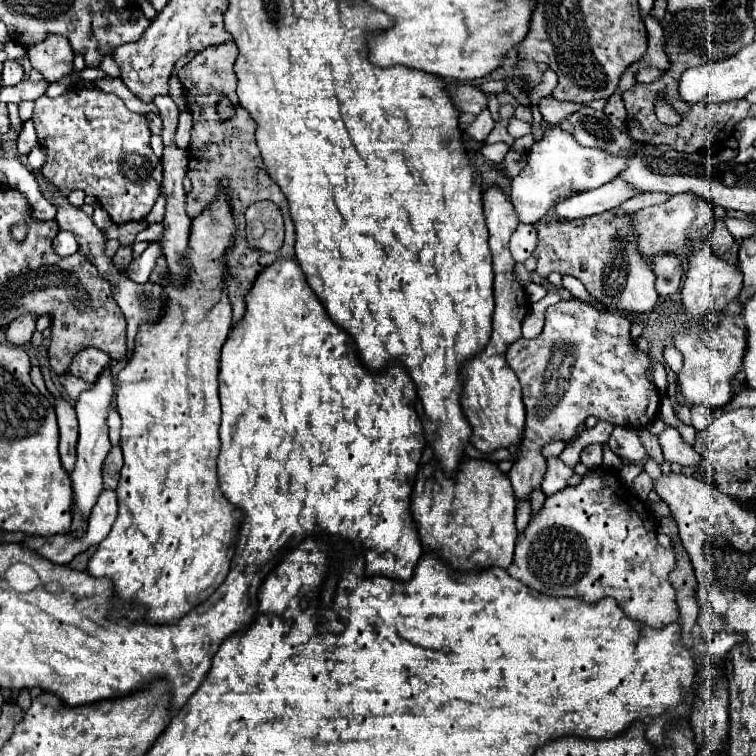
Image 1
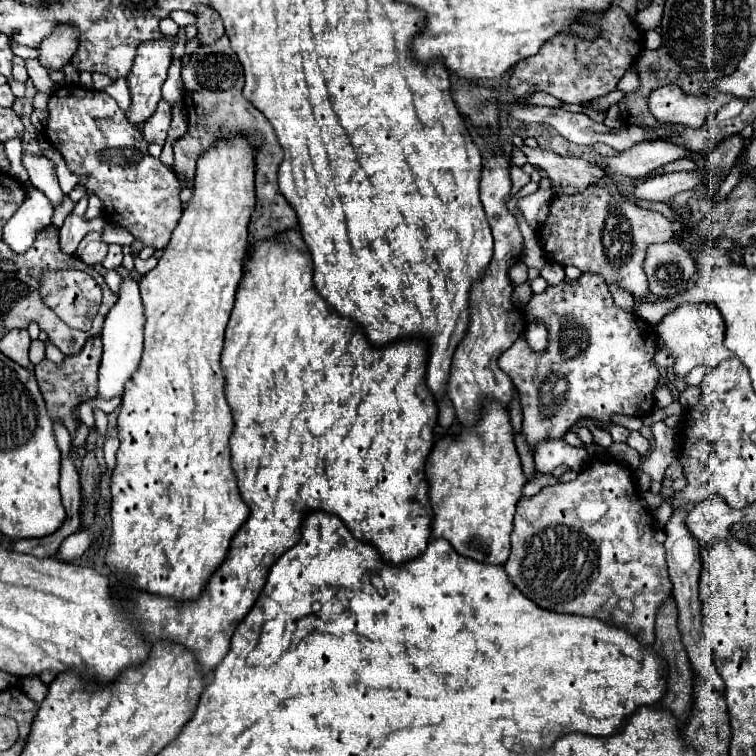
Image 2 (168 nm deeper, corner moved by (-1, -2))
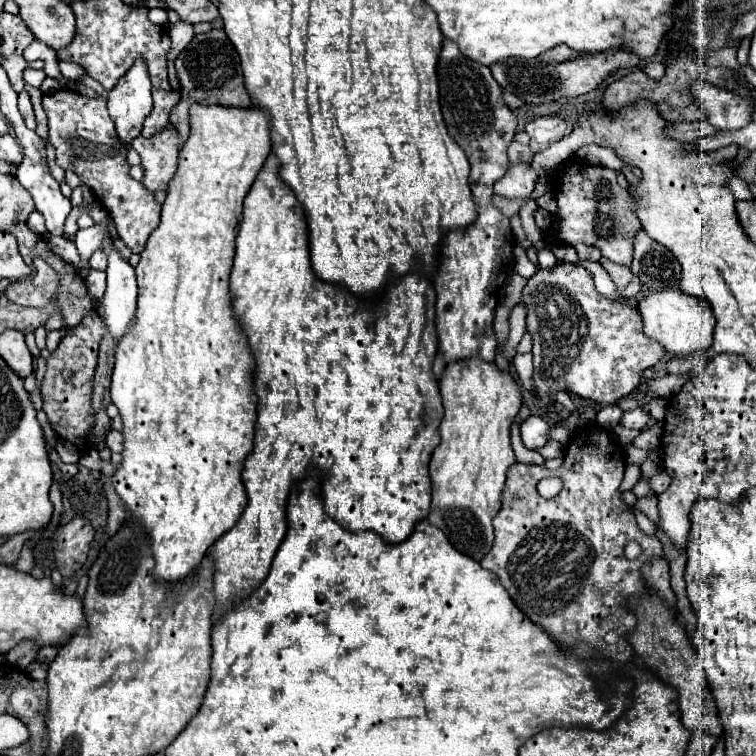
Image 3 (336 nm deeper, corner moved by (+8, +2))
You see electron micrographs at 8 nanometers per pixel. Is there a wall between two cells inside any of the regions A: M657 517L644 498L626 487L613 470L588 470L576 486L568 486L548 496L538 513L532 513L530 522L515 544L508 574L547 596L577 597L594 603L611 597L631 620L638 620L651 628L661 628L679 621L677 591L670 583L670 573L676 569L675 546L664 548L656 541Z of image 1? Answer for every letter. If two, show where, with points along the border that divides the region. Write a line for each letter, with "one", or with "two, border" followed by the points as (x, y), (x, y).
A: one

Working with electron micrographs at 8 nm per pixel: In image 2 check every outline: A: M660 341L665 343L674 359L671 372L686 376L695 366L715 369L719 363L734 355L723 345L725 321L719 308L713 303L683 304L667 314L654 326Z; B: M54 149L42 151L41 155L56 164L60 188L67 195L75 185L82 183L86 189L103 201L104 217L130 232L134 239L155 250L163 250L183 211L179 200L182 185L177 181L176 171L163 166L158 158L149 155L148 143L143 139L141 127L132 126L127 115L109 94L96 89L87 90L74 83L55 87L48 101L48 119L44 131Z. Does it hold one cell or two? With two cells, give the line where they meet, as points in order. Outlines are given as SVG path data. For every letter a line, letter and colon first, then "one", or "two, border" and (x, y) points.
A: one
B: two, border (54, 149), (60, 153), (66, 166), (82, 177), (81, 182)

